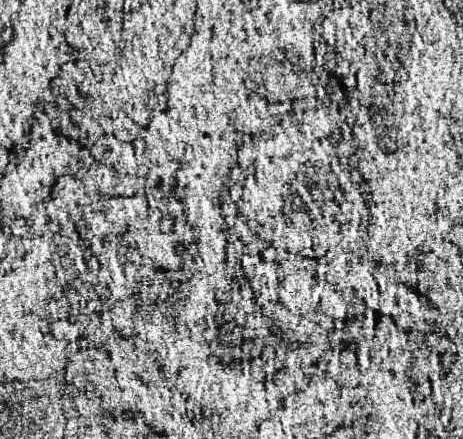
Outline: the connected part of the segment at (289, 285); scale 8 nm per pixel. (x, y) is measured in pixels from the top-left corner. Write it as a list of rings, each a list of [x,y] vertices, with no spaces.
[[[291,273],[285,275],[283,283],[279,285],[277,299],[291,311],[299,311],[301,315],[313,311],[321,297],[319,279],[313,273]]]

